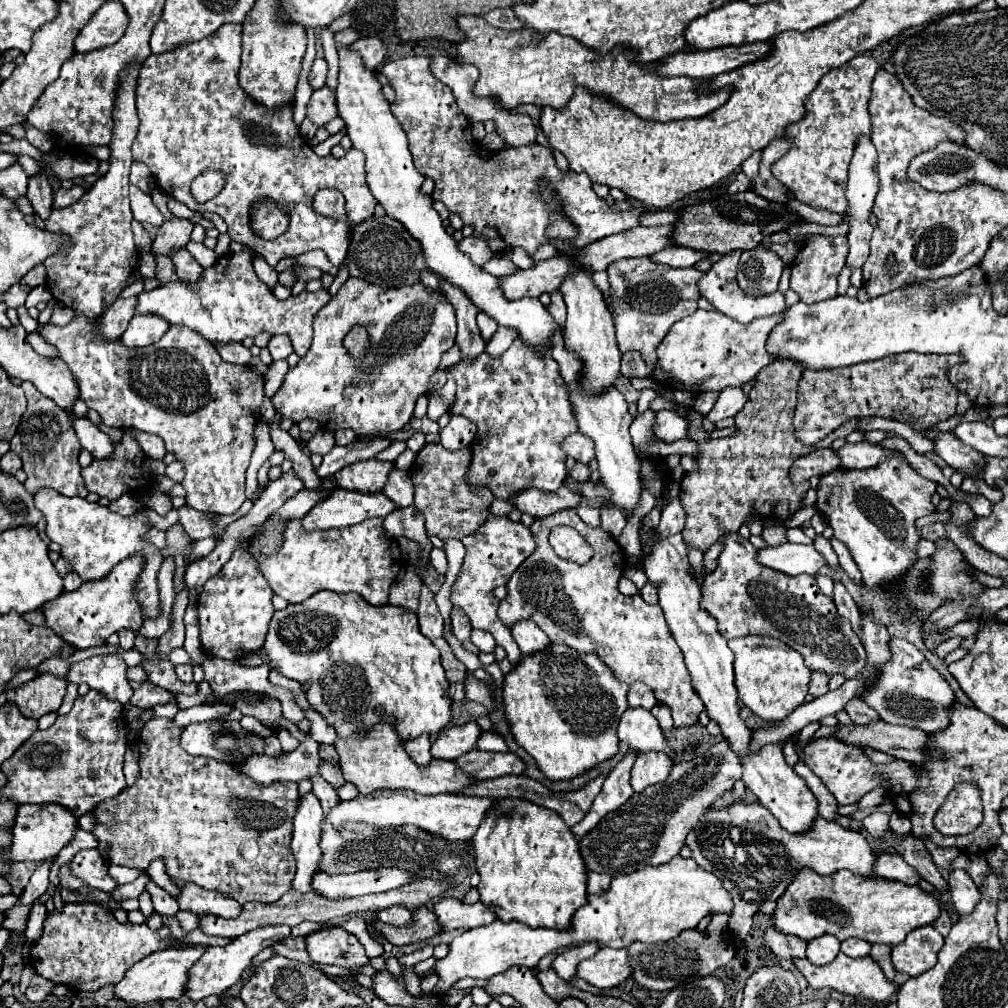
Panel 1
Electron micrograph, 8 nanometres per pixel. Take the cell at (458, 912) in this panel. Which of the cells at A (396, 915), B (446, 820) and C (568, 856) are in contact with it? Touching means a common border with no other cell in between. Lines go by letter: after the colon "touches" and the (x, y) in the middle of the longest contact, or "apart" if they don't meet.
A: apart
B: apart
C: touches (490, 908)

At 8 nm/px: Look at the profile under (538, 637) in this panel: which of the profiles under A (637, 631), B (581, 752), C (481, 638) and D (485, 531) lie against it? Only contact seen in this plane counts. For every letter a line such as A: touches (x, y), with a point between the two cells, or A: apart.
A: touches (538, 627)
B: touches (537, 651)
C: apart
D: touches (515, 642)

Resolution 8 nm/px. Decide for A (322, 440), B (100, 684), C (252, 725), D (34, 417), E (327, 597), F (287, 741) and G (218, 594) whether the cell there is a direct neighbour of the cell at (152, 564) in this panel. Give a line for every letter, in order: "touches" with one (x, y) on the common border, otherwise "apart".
A: apart
B: apart
C: apart
D: touches (59, 492)
E: apart
F: apart
G: apart

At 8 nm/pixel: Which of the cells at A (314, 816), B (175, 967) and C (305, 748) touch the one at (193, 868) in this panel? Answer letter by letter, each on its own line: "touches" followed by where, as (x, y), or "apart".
A: touches (290, 842)
B: apart
C: touches (257, 781)

